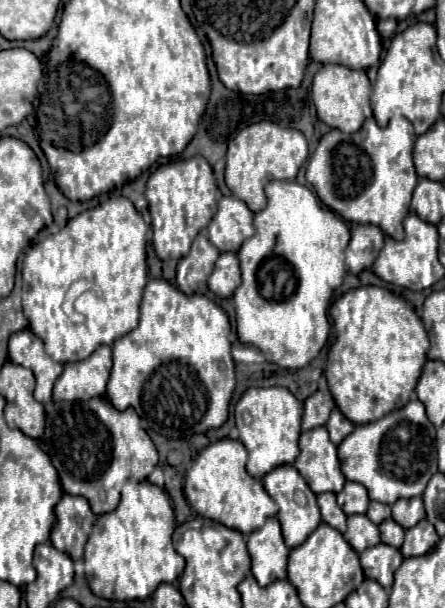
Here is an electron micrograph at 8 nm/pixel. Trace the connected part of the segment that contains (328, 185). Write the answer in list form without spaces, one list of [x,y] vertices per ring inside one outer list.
[[[394,116],[386,128],[380,128],[370,118],[354,134],[330,130],[320,138],[318,148],[310,156],[306,180],[314,186],[322,204],[344,220],[380,226],[390,238],[402,240],[402,220],[408,214],[410,198],[418,184],[412,164],[414,140],[414,128],[404,116]]]

